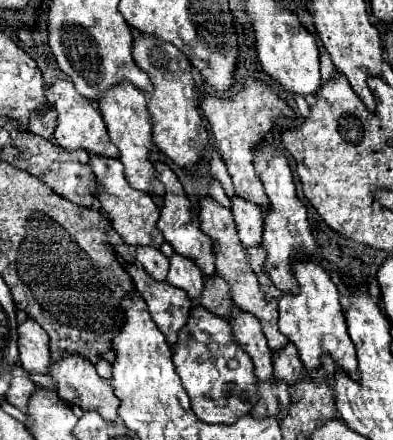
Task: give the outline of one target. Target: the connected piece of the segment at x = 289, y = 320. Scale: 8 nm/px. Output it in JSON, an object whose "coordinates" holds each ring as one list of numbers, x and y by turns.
{"coordinates":[[303,260,293,264,295,278,299,282,299,294,283,294,279,298,279,330,287,336,291,344,299,350,303,366,313,372,313,368,321,366,321,356,333,358,333,362,353,380,357,380,357,358,355,346,347,334,347,322,341,312,339,292,331,282,327,270,313,260]]}

